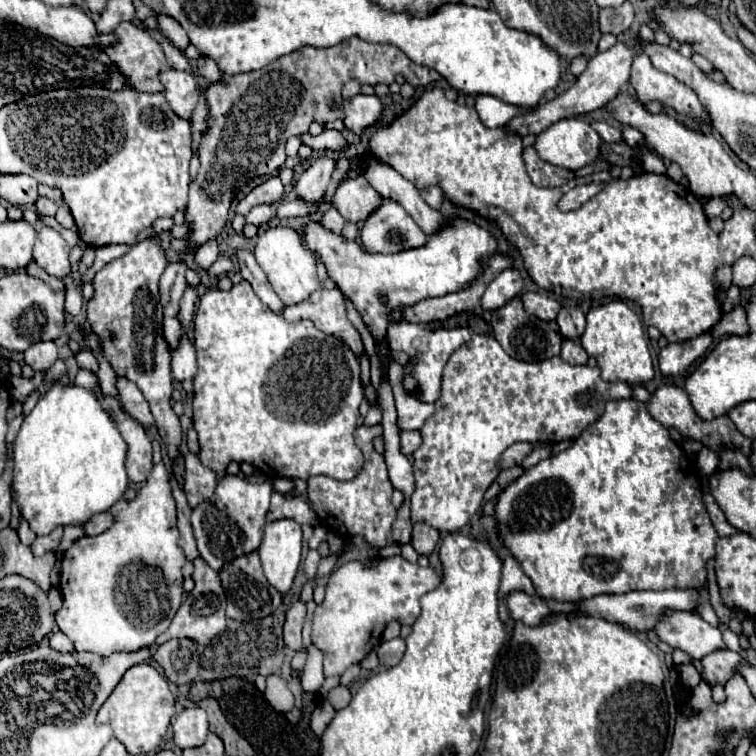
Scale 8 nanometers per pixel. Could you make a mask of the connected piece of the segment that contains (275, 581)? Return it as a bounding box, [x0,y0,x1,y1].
[257,519,301,593]

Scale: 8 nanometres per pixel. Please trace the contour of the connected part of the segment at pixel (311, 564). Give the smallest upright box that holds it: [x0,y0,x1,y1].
[303,551,321,579]

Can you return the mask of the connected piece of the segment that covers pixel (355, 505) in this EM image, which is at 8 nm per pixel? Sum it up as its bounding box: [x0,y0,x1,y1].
[307,423,397,549]

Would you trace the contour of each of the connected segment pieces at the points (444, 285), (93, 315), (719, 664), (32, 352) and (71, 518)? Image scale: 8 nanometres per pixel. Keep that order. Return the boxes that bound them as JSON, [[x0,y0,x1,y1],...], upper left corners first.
[[303,217,497,341],[87,239,181,463],[701,649,743,685],[25,341,57,371],[13,383,129,535]]

